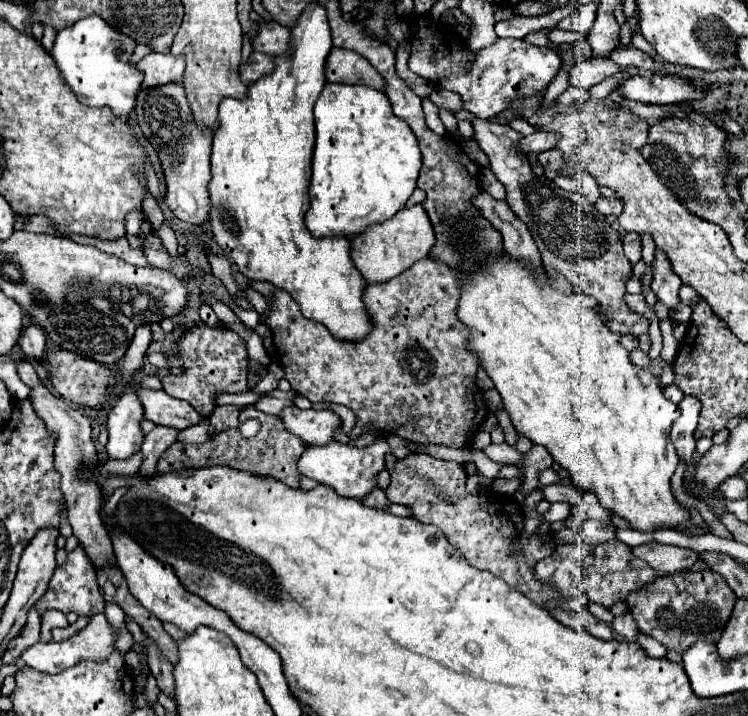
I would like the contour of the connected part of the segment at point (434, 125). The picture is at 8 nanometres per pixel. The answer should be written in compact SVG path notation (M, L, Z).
M423 100L423 112L425 112L425 120L427 120L427 126L435 132L435 134L439 134L439 136L445 136L447 134L447 130L445 130L445 126L443 126L443 122L441 122L441 118L439 118L439 108L431 102L431 100Z

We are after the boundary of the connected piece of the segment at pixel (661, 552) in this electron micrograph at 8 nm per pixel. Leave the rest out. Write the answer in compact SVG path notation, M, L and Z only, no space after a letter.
M657 542L633 546L631 552L645 560L651 568L655 568L657 576L669 576L683 570L689 570L693 562L699 558L699 554L691 548L679 548L679 546L663 546Z

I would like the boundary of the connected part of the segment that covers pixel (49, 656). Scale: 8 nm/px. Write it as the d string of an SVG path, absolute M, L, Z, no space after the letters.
M99 612L97 616L91 618L91 622L87 624L87 628L83 628L79 634L63 640L63 642L37 642L29 648L25 648L21 652L21 662L29 664L31 668L35 670L41 670L41 672L47 672L47 674L57 674L81 660L105 660L105 656L109 656L109 652L115 648L113 646L113 628L109 626L107 618L103 612Z

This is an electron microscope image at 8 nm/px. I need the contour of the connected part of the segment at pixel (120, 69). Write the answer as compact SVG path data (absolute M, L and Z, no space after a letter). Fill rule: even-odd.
M91 14L77 20L71 28L63 28L57 32L51 56L61 78L65 80L65 84L69 84L81 104L109 106L117 116L127 118L135 106L135 94L141 88L143 80L137 66L129 62L135 46L137 42L133 38L121 34L101 16Z

